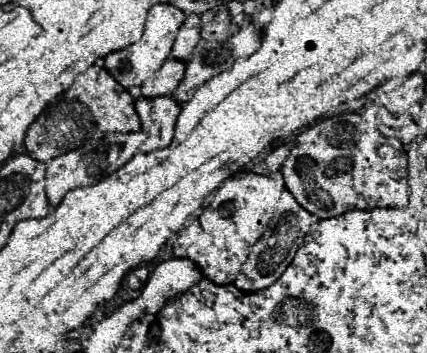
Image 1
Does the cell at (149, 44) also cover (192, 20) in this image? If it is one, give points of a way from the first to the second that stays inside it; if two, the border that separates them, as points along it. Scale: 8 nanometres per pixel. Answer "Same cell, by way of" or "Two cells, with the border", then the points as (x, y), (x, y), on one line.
Two cells, with the border (170, 56), (171, 40), (175, 35), (175, 32), (180, 28), (180, 25), (185, 21), (186, 15)

